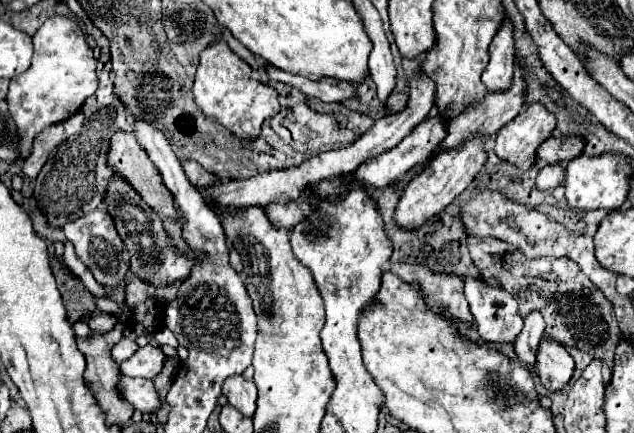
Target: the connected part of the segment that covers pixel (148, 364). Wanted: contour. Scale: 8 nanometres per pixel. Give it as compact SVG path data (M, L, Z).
M145 345L145 347L139 347L135 355L125 359L119 369L127 377L153 379L163 369L163 361L165 361L165 355L157 347Z

